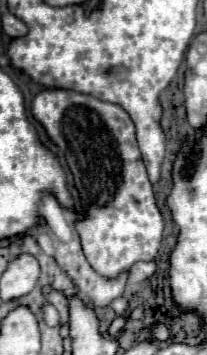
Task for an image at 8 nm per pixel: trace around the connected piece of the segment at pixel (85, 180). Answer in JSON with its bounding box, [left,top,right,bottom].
[32,88,164,278]

